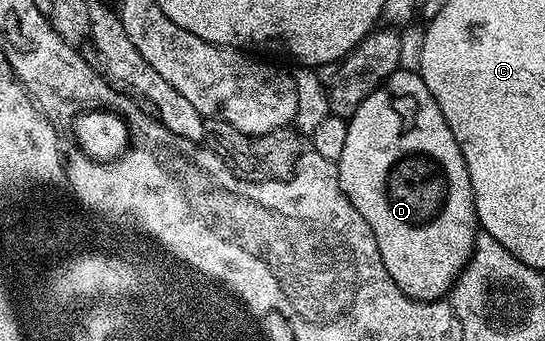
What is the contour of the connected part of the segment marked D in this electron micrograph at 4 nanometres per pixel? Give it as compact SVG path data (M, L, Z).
M414 71L393 73L356 107L348 123L346 146L336 162L338 186L374 232L380 259L403 295L414 301L441 302L474 256L474 196L458 138L452 135L424 79Z

